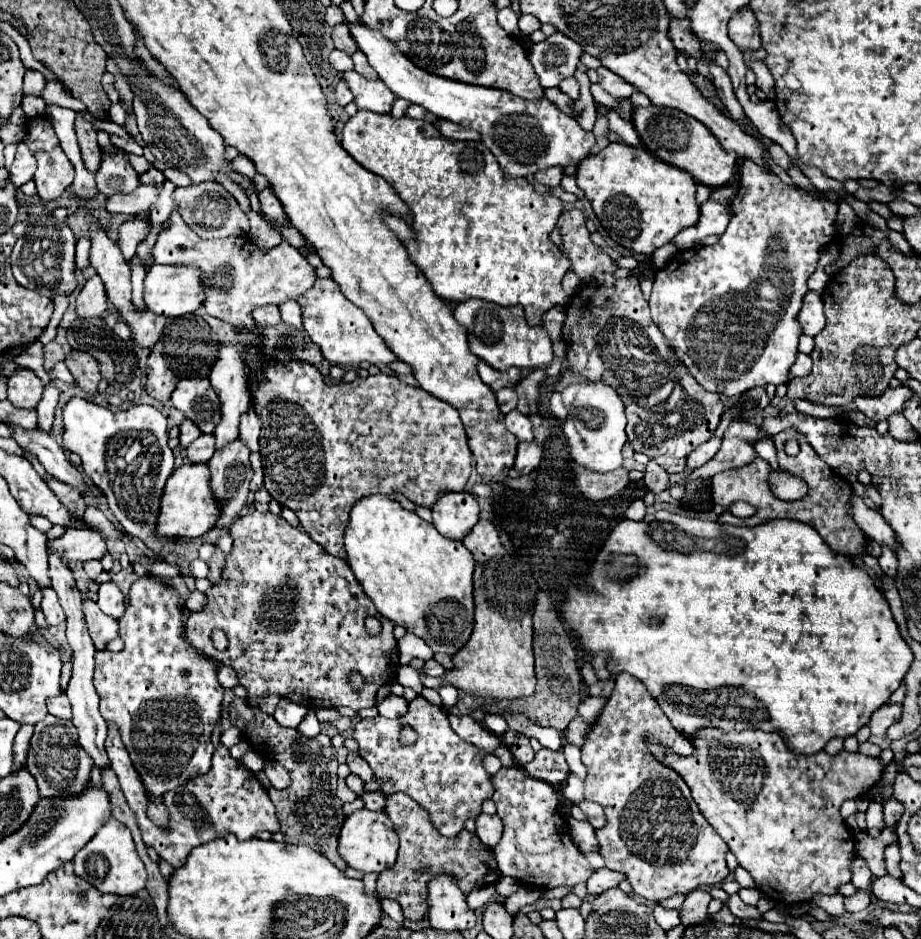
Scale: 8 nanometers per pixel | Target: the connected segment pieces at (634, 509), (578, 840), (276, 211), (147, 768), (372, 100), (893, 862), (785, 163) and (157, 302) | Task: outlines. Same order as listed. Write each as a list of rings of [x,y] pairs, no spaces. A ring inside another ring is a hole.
[[[635,499],[635,501],[633,501],[629,507],[627,507],[625,517],[635,519],[635,521],[643,519],[643,517],[645,517],[645,503],[643,503],[643,499]]]
[[[569,816],[567,825],[571,839],[579,847],[579,851],[583,851],[583,853],[585,851],[599,851],[593,827],[588,821],[577,821],[577,819]]]
[[[265,187],[265,189],[259,193],[259,201],[261,201],[263,213],[265,213],[271,221],[275,221],[275,223],[279,223],[279,225],[285,223],[285,211],[283,211],[283,205],[279,203],[277,195],[273,195],[273,187]]]
[[[145,575],[133,581],[129,589],[129,605],[119,619],[119,637],[125,643],[123,651],[97,653],[93,685],[101,697],[101,715],[109,723],[117,725],[133,765],[145,779],[145,787],[149,787],[149,795],[153,801],[149,805],[149,817],[165,827],[167,815],[165,807],[161,807],[159,803],[161,795],[169,789],[185,785],[189,779],[203,775],[211,769],[211,731],[221,715],[221,701],[225,689],[217,679],[217,663],[201,655],[195,647],[191,647],[185,637],[185,607],[179,591],[167,583],[161,583],[155,575]]]
[[[345,71],[341,73],[341,79],[349,85],[351,93],[355,95],[355,105],[365,111],[373,113],[389,113],[395,95],[381,83],[381,79],[365,79],[357,71]]]
[[[891,843],[885,848],[884,861],[887,863],[887,871],[893,877],[901,877],[901,869],[899,869],[899,851],[897,851],[897,843]]]
[[[771,143],[769,147],[769,153],[771,153],[771,157],[773,157],[773,161],[779,165],[779,167],[783,167],[785,171],[787,171],[787,167],[791,167],[791,165],[795,165],[793,161],[791,161],[791,157],[785,153],[785,149],[779,145],[779,143]]]
[[[153,257],[152,260],[153,265],[147,271],[145,291],[143,291],[143,299],[149,311],[155,311],[167,317],[181,317],[201,307],[201,299],[205,299],[205,295],[201,287],[201,275],[195,267],[171,267],[171,265],[155,263]]]

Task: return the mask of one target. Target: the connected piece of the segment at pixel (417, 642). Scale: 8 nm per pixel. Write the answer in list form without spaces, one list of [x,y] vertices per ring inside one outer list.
[[[405,633],[399,641],[397,641],[397,649],[399,649],[399,663],[409,663],[413,657],[419,657],[419,659],[431,659],[433,657],[433,651],[429,649],[429,645],[419,639],[417,635],[411,635],[411,633]]]

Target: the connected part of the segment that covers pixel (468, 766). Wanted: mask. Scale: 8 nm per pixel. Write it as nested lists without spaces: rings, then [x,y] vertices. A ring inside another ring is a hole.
[[[421,695],[409,703],[409,711],[399,719],[385,719],[381,715],[375,717],[375,719],[361,719],[355,725],[353,739],[359,743],[359,755],[371,765],[375,777],[377,779],[389,779],[389,783],[381,785],[381,791],[387,793],[387,795],[401,791],[401,793],[409,795],[411,799],[415,799],[429,813],[435,829],[445,837],[457,835],[465,827],[465,821],[469,817],[477,817],[481,813],[481,803],[485,799],[489,799],[491,793],[493,793],[491,775],[481,765],[481,761],[485,757],[485,751],[465,743],[463,739],[457,739],[457,733],[453,733],[453,729],[449,727],[447,715],[441,711],[441,707],[431,705]],[[403,725],[411,725],[419,735],[417,743],[411,745],[411,747],[399,743],[399,729]]]

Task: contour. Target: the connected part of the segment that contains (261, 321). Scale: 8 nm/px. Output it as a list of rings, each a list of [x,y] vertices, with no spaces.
[[[277,305],[259,307],[257,311],[253,311],[253,317],[255,317],[257,325],[277,325],[277,323],[281,323],[281,311],[279,311]]]

